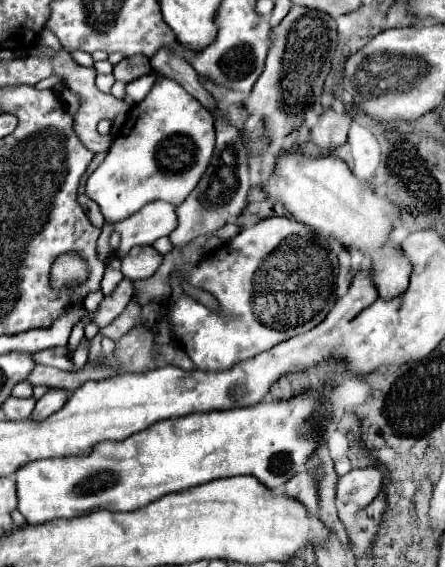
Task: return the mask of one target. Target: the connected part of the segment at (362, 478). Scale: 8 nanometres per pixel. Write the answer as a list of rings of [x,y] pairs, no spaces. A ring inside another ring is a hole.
[[[377,467],[349,471],[337,483],[337,497],[343,501],[353,501],[359,507],[367,507],[379,495],[383,477],[383,471],[379,471]]]

